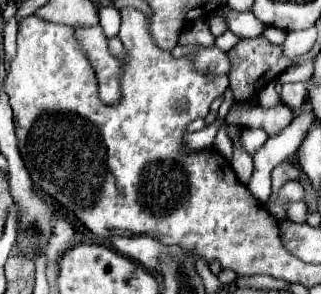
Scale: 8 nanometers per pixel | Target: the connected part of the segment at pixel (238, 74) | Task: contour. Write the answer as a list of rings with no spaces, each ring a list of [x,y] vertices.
[[[266,37],[242,39],[242,41],[238,41],[226,55],[228,55],[228,59],[230,59],[228,79],[230,79],[230,87],[232,87],[234,99],[236,99],[236,107],[232,109],[232,113],[228,113],[226,121],[228,121],[228,123],[234,123],[234,125],[238,125],[238,127],[242,127],[242,129],[246,129],[246,127],[252,127],[252,129],[258,127],[258,129],[264,129],[268,135],[276,135],[276,133],[280,133],[280,129],[288,127],[290,121],[294,119],[292,109],[288,109],[288,107],[282,105],[282,103],[278,103],[278,105],[272,107],[272,109],[264,109],[264,107],[258,105],[256,95],[258,95],[258,91],[260,91],[266,83],[278,79],[278,75],[280,75],[282,71],[286,71],[288,67],[292,67],[292,65],[296,65],[296,63],[302,63],[304,57],[294,57],[294,59],[286,57],[284,51],[282,51],[282,47],[272,45]]]

